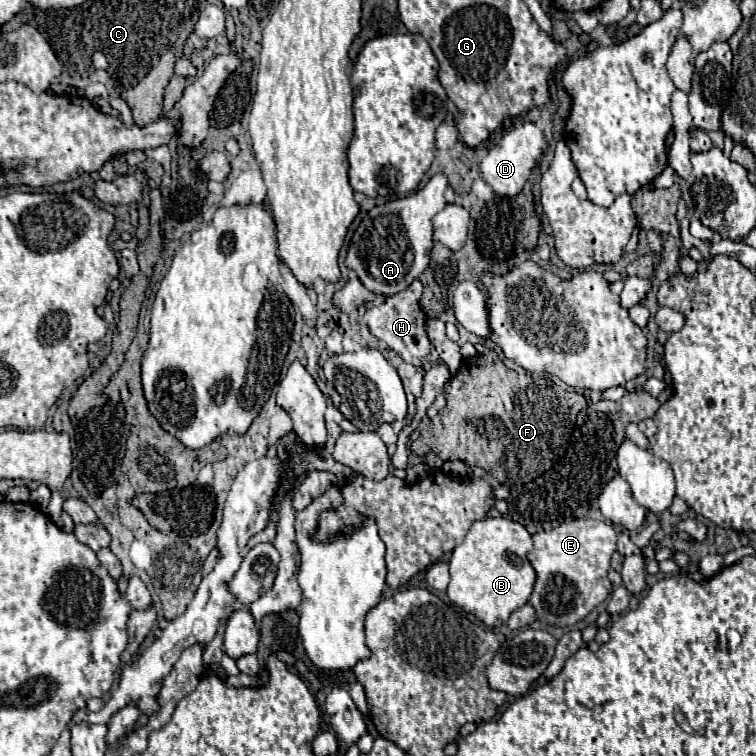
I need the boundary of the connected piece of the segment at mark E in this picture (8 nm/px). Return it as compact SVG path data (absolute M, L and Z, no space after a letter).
M575 519L569 523L561 523L559 527L551 529L551 531L535 533L533 543L535 543L535 547L527 557L537 573L537 581L535 581L529 603L535 607L539 619L545 625L573 627L579 621L583 621L599 603L603 603L607 599L607 595L613 591L613 585L611 585L607 573L609 573L611 555L617 549L617 535L609 523L593 521L593 519Z

